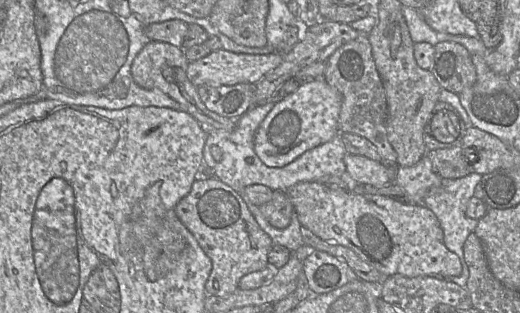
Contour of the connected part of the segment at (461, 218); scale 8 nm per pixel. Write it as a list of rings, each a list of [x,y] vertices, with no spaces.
[[[475,172],[458,179],[443,178],[441,187],[437,192],[429,195],[425,199],[424,204],[424,206],[428,207],[437,217],[443,230],[445,246],[459,257],[462,264],[461,274],[459,276],[450,277],[447,280],[451,280],[464,288],[466,288],[469,277],[469,269],[464,258],[463,246],[467,237],[470,233],[474,232],[478,224],[477,219],[472,219],[466,216],[465,210],[468,201],[474,195],[475,187],[481,182],[481,178],[482,175]]]

